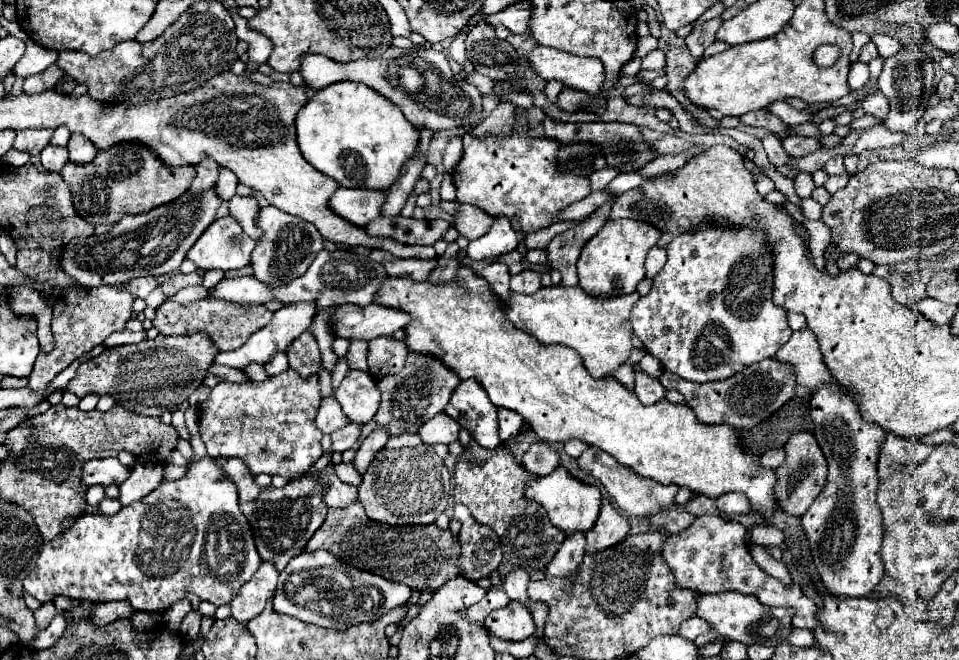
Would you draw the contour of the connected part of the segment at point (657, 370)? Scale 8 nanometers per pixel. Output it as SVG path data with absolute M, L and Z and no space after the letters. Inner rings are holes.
M645 354L639 364L641 364L641 368L643 368L647 374L651 374L651 376L655 376L655 378L659 378L659 376L663 374L661 362L659 362L655 356L651 356L651 354Z

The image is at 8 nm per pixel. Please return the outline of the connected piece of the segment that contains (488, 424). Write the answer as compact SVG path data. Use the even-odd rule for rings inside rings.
M463 380L455 390L445 412L473 434L479 446L497 448L497 406L485 396L477 380Z

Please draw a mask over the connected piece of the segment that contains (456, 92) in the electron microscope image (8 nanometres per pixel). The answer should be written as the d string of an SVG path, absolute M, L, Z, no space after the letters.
M389 48L383 56L375 60L357 60L357 62L335 62L321 54L305 54L301 56L299 74L303 82L313 88L325 88L335 82L353 80L363 82L381 96L389 98L395 106L401 108L405 118L415 128L473 128L481 120L481 94L475 86L465 80L455 80L449 68L449 60L443 52L425 50L425 48Z

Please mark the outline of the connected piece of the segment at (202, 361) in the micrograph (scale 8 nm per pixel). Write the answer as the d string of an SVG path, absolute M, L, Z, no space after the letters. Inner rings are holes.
M205 334L157 336L155 340L141 340L139 344L107 348L79 366L75 378L67 384L67 390L79 398L89 392L99 396L111 394L125 410L145 416L161 416L169 410L169 404L185 402L191 392L199 388L217 354L219 350Z

